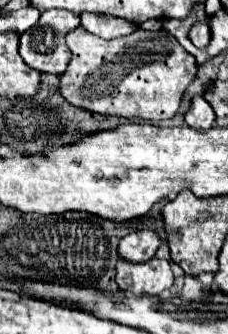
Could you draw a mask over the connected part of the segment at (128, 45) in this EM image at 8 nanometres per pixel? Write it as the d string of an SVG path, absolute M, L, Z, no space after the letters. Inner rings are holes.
M77 27L67 33L67 45L73 57L67 71L61 75L59 89L69 103L101 115L137 117L145 121L171 119L177 113L181 95L195 77L197 61L179 45L179 41L175 41L175 37L165 29L139 29L127 37L105 41L83 31L83 27Z

